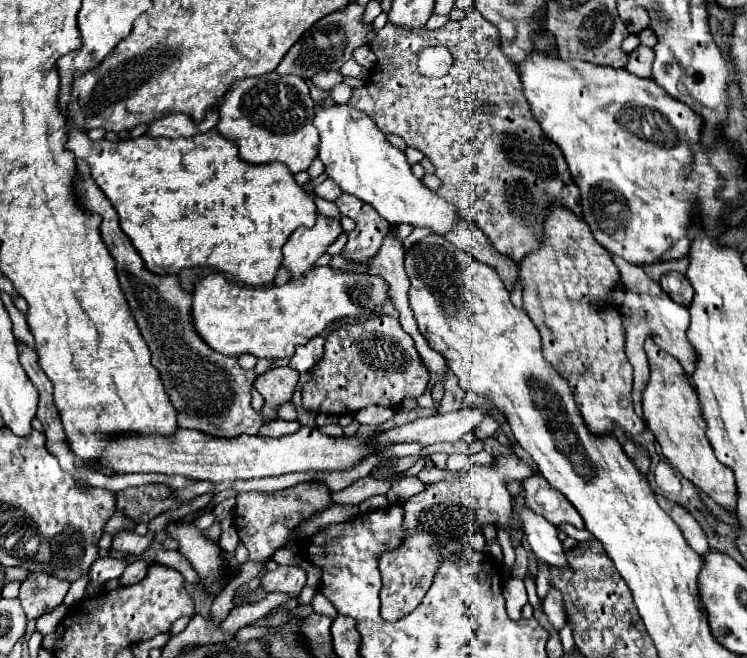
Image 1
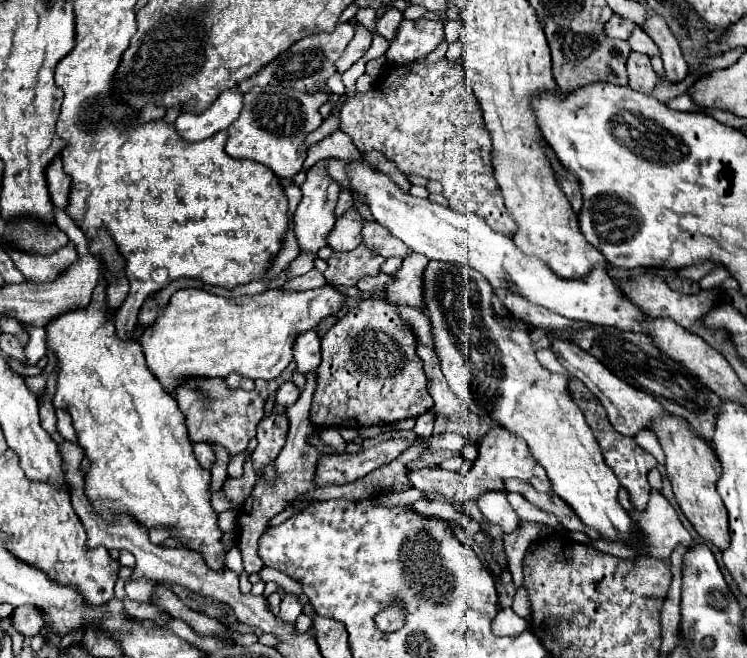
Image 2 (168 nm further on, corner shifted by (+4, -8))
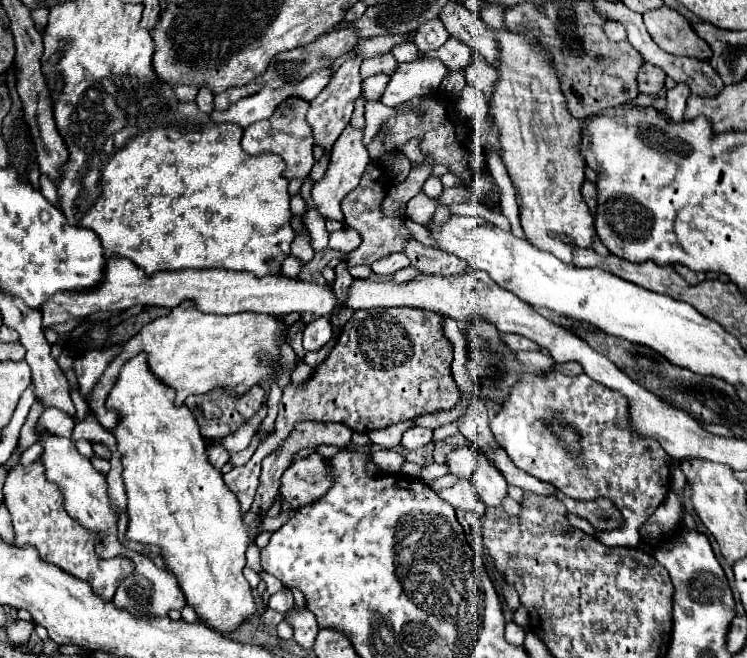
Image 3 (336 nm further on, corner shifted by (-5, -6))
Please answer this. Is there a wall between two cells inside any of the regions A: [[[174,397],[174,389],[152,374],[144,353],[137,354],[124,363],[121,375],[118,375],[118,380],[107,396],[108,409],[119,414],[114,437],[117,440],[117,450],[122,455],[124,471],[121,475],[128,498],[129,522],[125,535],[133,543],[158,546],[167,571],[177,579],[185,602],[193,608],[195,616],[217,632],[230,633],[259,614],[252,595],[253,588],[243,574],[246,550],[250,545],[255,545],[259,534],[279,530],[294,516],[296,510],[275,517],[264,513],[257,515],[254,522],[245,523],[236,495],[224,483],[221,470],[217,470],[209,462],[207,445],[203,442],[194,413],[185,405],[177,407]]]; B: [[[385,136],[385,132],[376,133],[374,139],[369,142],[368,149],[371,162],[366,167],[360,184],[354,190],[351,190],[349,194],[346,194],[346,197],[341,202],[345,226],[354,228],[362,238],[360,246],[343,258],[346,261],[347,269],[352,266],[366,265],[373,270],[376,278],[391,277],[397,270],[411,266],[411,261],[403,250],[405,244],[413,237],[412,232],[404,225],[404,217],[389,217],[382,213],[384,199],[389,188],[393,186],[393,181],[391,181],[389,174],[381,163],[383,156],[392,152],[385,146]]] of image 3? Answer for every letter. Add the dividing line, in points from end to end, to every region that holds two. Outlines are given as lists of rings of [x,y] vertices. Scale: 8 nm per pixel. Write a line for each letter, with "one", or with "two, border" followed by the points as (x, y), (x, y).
A: one
B: two, border (402, 252), (396, 251), (380, 257), (370, 266)

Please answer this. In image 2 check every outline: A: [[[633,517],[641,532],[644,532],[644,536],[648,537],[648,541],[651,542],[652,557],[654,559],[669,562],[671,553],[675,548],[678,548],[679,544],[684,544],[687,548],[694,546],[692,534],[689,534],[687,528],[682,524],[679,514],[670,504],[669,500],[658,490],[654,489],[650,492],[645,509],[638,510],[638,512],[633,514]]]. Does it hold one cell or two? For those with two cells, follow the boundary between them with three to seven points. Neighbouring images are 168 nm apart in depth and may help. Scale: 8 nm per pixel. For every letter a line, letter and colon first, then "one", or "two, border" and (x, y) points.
A: one

